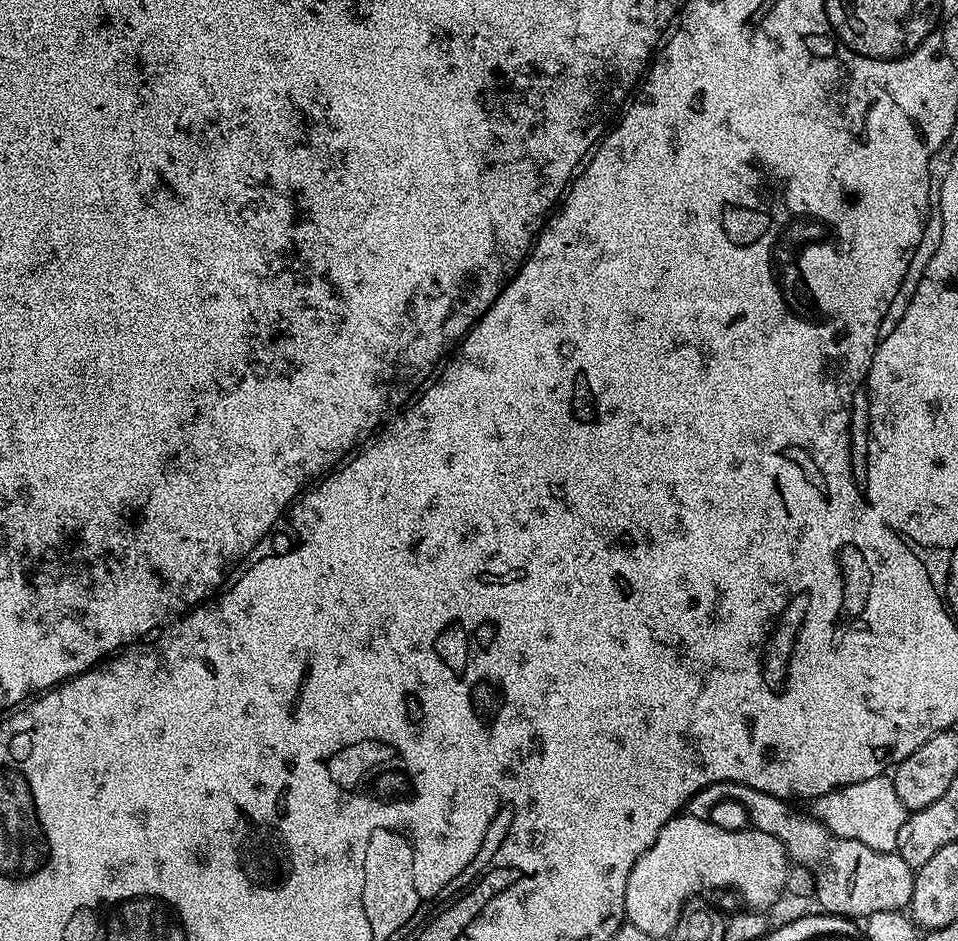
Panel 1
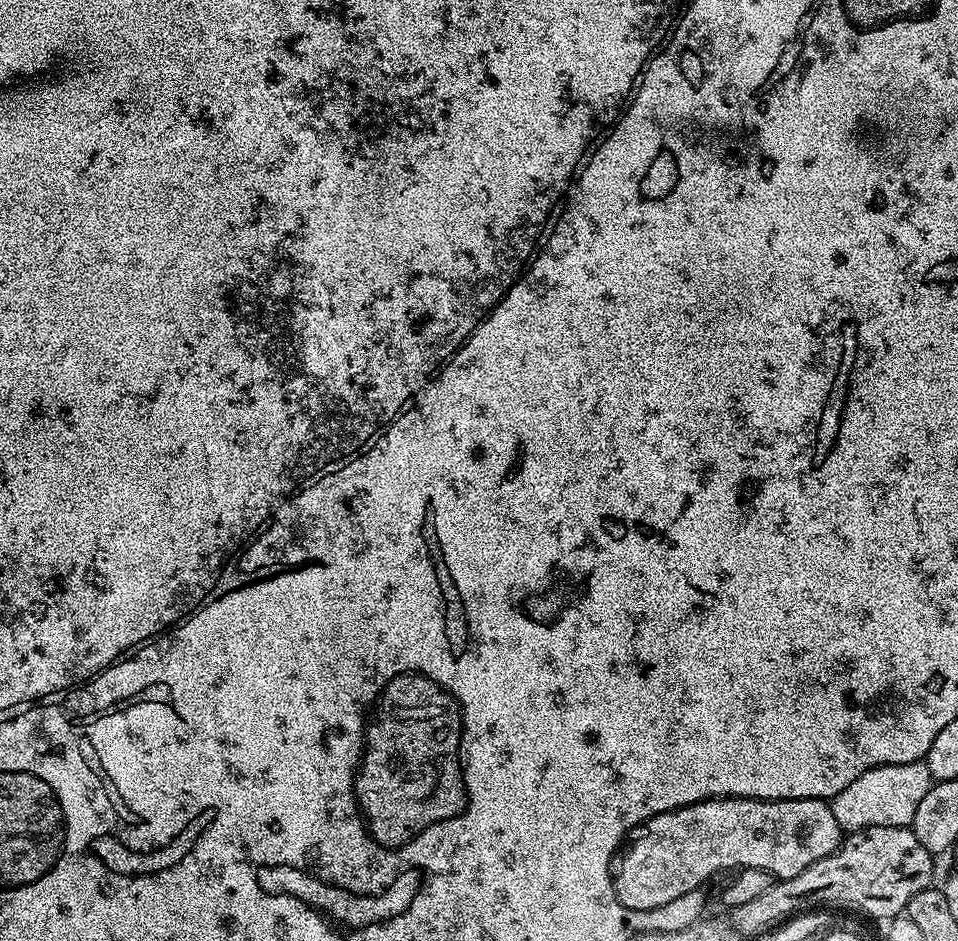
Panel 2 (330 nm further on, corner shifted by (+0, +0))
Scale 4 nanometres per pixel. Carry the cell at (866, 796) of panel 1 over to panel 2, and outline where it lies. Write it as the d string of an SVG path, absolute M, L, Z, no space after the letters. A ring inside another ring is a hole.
M922 762L914 764L887 764L869 772L863 772L846 790L833 796L830 807L838 826L845 833L863 832L866 828L906 828L911 825L914 810L926 798L934 781L930 770Z

